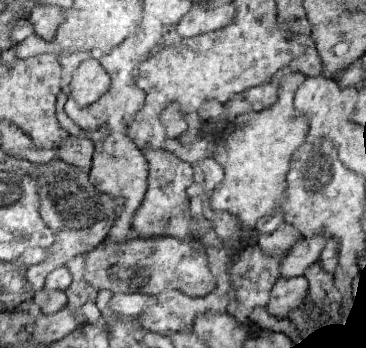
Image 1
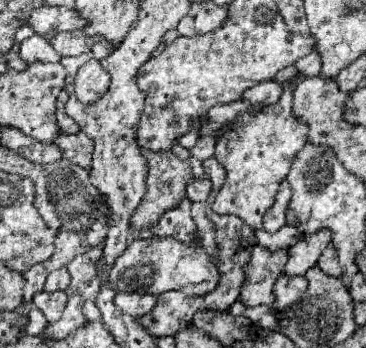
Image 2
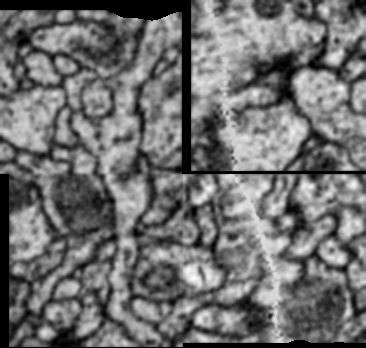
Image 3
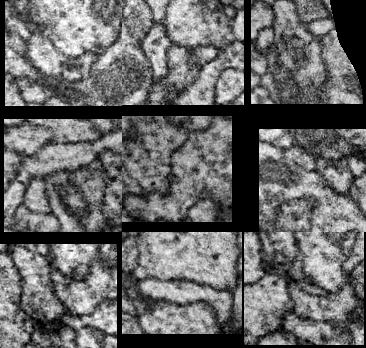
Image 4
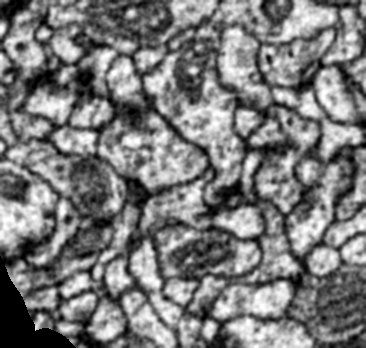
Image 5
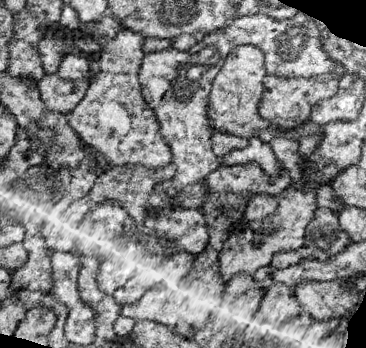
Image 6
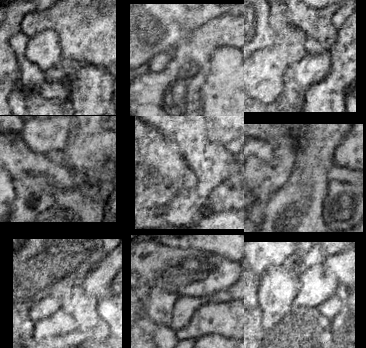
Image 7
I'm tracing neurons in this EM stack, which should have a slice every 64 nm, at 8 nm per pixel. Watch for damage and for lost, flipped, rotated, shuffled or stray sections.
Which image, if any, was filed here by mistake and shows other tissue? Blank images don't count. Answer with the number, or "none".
none

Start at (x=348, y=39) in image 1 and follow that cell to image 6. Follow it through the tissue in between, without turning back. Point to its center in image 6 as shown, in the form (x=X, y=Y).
(x=346, y=105)

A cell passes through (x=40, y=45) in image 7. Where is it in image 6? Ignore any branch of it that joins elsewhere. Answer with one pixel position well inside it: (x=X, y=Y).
(x=90, y=1)

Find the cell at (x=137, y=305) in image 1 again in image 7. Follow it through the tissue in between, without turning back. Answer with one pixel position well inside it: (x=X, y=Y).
(x=161, y=303)

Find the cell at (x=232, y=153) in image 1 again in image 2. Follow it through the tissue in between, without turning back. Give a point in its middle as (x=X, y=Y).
(x=258, y=150)

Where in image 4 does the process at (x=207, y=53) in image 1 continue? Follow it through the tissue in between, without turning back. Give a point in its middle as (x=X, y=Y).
(x=220, y=163)

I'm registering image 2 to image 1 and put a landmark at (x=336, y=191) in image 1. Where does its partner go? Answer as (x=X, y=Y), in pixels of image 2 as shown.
(x=336, y=191)

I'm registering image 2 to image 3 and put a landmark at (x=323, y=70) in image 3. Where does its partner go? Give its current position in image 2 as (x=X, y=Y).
(x=317, y=80)

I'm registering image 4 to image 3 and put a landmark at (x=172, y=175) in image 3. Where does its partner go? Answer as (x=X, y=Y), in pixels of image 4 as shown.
(x=154, y=164)

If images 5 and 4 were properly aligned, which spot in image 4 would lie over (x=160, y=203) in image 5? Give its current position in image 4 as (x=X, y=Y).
(x=120, y=164)

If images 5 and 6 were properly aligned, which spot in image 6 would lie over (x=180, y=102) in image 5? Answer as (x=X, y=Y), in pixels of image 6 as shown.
(x=168, y=97)

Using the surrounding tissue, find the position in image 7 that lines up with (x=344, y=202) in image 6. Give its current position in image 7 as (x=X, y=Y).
(x=350, y=170)

